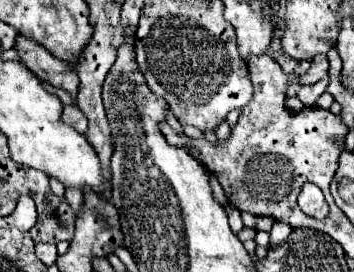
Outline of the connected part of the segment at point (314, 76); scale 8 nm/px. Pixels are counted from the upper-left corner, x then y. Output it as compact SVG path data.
M323 54L323 56L317 56L317 58L313 58L311 68L309 68L305 74L299 76L299 82L301 82L301 84L315 84L315 82L319 82L321 78L327 76L327 70L329 70L329 60L327 60L327 56L325 56L325 54Z

